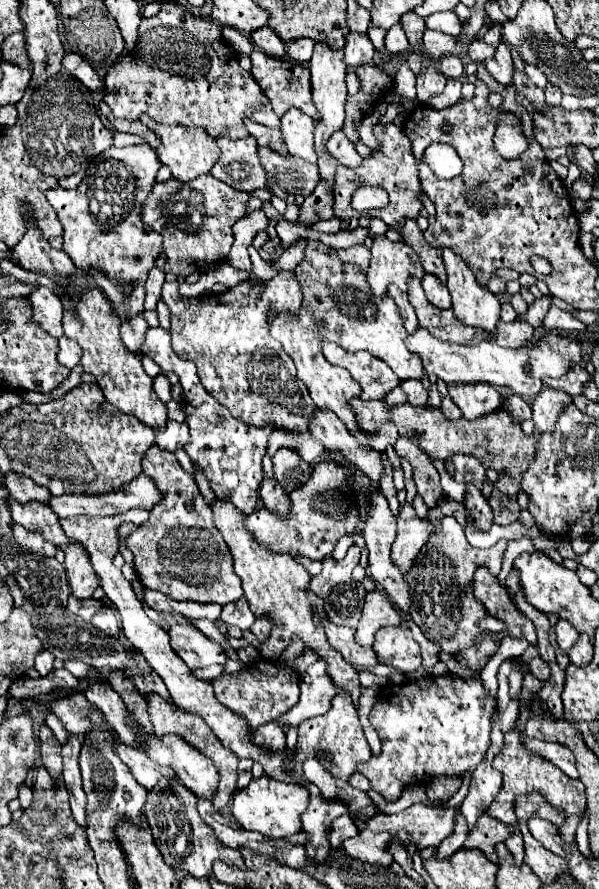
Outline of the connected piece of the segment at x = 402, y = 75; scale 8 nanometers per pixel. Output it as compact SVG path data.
M403 62L397 71L394 79L394 85L398 95L410 100L416 99L416 76L410 70L407 62Z

